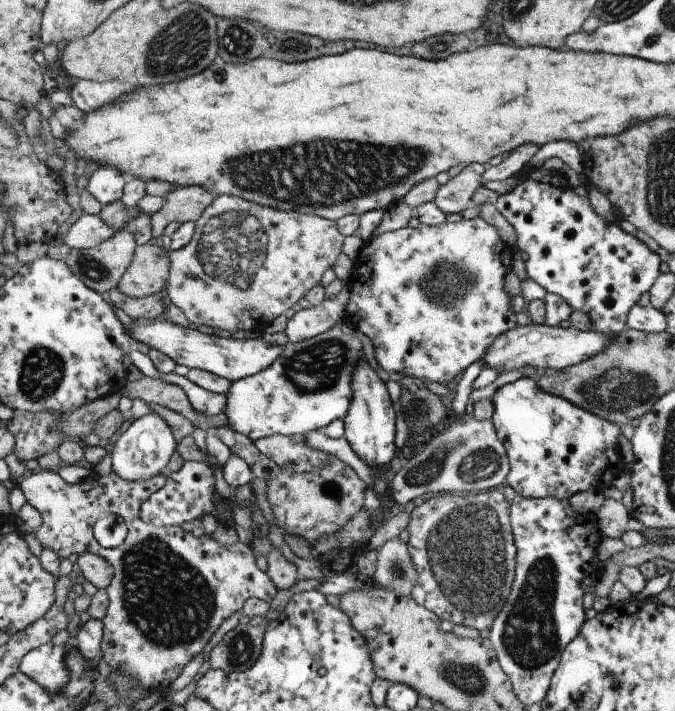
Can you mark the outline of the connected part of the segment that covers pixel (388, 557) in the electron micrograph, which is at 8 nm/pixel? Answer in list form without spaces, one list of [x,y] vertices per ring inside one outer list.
[[[398,536],[381,545],[378,551],[378,569],[372,579],[400,597],[412,596],[419,578],[408,544]]]

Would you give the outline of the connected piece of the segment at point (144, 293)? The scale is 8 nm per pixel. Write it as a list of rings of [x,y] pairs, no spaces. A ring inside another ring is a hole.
[[[158,241],[139,245],[119,288],[133,298],[150,297],[167,288],[172,270],[170,251]]]

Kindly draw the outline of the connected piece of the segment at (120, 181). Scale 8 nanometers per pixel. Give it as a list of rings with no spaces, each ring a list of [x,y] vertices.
[[[105,165],[89,178],[87,190],[101,205],[108,205],[122,200],[128,180],[121,171]]]

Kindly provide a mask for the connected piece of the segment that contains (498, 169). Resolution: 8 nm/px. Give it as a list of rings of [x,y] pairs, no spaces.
[[[523,144],[519,146],[519,150],[507,154],[498,165],[488,166],[482,186],[486,186],[489,181],[504,181],[517,176],[525,164],[530,164],[539,149],[537,144]]]

